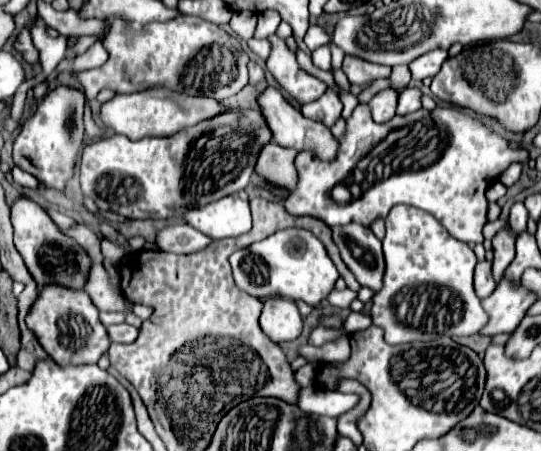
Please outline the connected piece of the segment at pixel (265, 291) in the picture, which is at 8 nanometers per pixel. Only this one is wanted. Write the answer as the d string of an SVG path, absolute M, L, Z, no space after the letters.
M282 229L276 231L272 235L268 235L262 241L252 243L246 249L240 249L236 253L230 255L230 265L234 271L234 281L236 285L246 291L252 297L258 299L268 299L268 297L282 297L282 299L292 299L298 301L302 299L304 303L316 307L322 299L328 297L328 293L334 289L334 283L338 279L338 271L334 267L334 263L330 261L324 245L306 229Z

